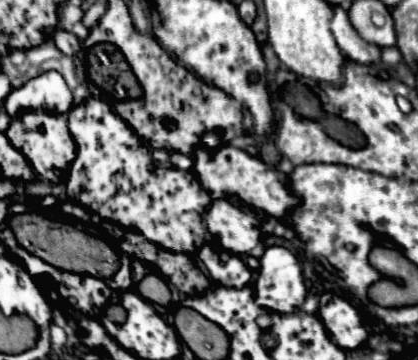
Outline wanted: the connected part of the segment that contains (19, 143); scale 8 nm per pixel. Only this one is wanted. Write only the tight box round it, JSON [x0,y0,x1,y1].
[5,112,77,184]

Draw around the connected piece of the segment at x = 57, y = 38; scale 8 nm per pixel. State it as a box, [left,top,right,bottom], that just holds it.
[53,30,83,56]

